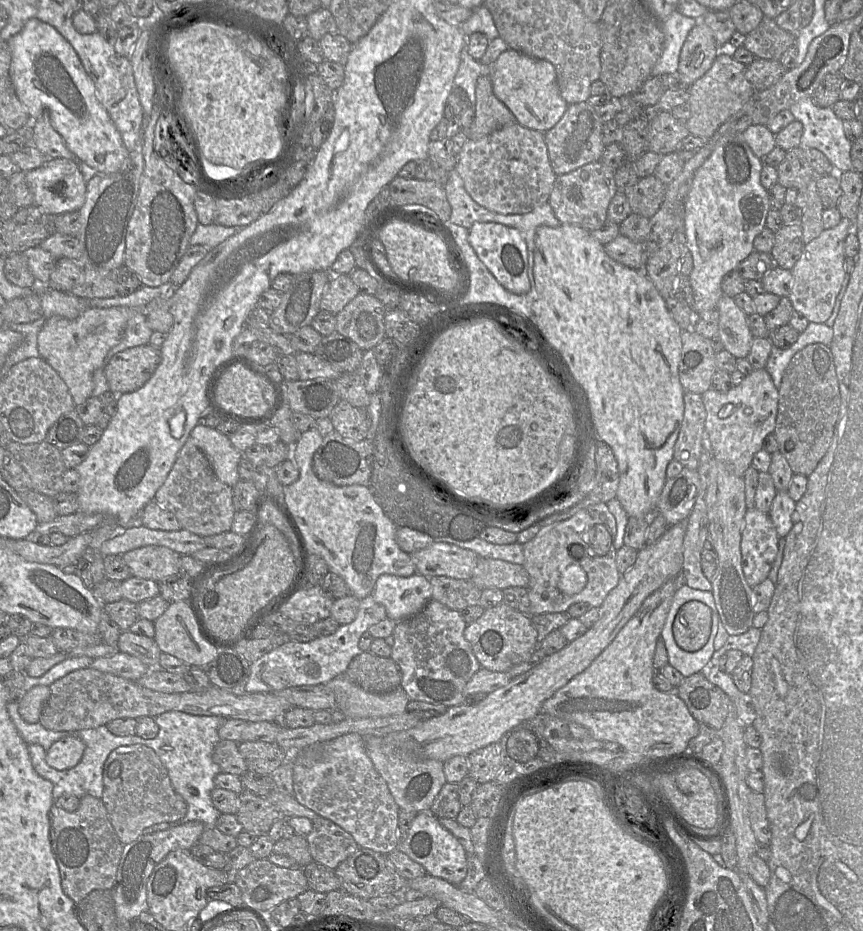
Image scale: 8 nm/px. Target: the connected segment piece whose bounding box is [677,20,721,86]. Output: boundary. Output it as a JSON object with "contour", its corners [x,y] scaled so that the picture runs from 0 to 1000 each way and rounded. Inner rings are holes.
{"contour":[[[810,21],[789,53],[784,75],[789,85],[801,92],[824,73],[834,55],[825,32]]]}

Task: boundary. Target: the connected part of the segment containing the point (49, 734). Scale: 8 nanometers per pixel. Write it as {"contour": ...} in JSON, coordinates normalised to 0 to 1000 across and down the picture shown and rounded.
{"contour":[[[10,753],[8,764],[21,787],[31,799],[45,799],[54,807],[59,800],[81,789],[76,785],[61,785],[51,782],[48,777],[32,777],[22,767],[22,753]]]}

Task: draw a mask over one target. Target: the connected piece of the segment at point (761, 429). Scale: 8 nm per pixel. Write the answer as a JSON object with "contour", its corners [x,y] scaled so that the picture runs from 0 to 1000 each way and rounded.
{"contour":[[[888,396],[870,402],[844,421],[822,418],[813,423],[818,441],[819,485],[839,497],[848,508],[861,512],[873,490],[883,482],[886,470],[896,466],[902,443],[902,418]]]}

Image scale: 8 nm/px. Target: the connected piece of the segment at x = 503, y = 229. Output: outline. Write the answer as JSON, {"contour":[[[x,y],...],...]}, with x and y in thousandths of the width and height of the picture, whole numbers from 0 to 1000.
{"contour":[[[552,238],[543,245],[542,260],[585,310],[596,316],[610,316],[614,311],[611,263],[599,246],[572,238]]]}

